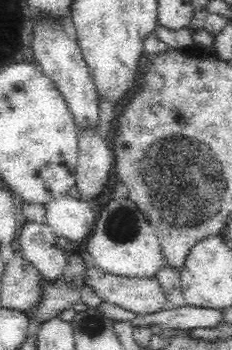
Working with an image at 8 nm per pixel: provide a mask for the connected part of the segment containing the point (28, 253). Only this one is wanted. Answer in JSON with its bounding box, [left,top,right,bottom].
[19,222,68,282]

